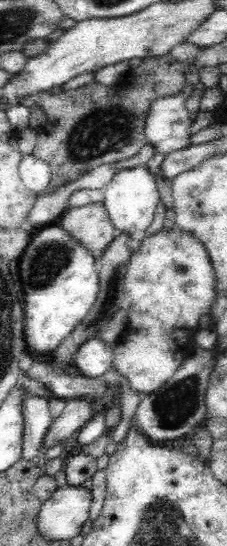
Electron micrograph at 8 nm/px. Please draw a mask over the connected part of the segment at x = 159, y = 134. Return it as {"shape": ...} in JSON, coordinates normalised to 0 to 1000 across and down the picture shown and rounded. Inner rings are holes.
{"shape":[[[824,152],[784,174],[705,179],[665,192],[639,225],[639,247],[643,262],[670,267],[678,282],[714,280],[731,288],[762,277],[828,269],[859,240],[811,189],[846,168],[846,158]]]}

